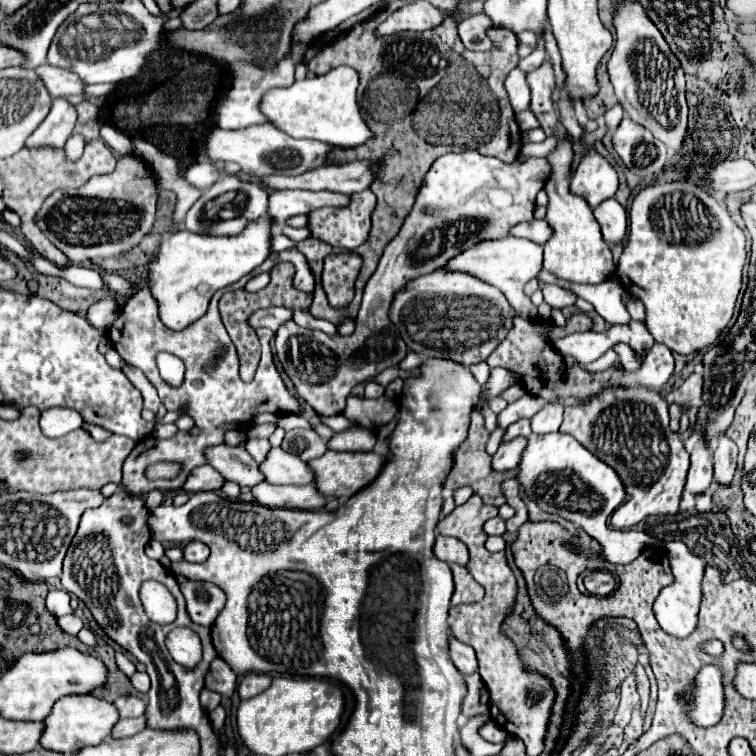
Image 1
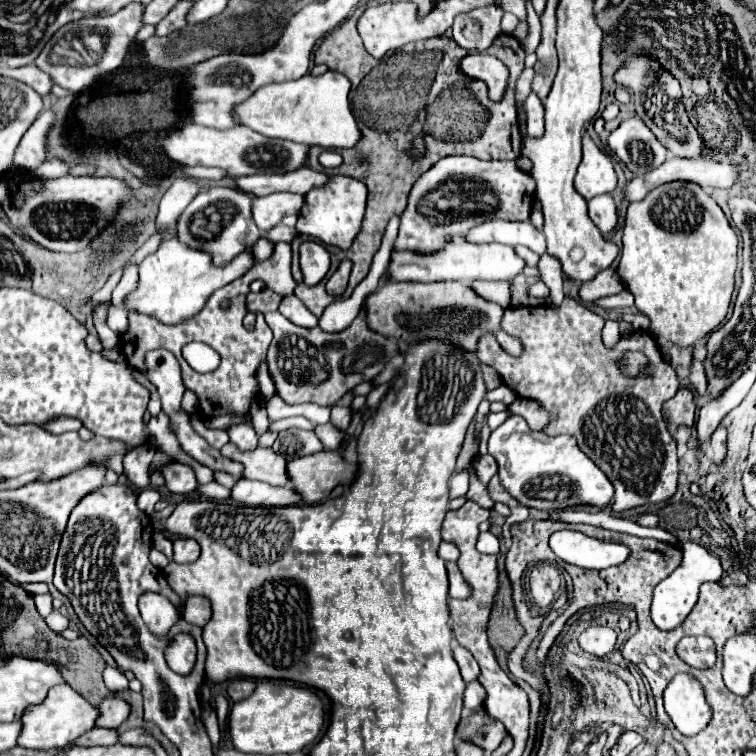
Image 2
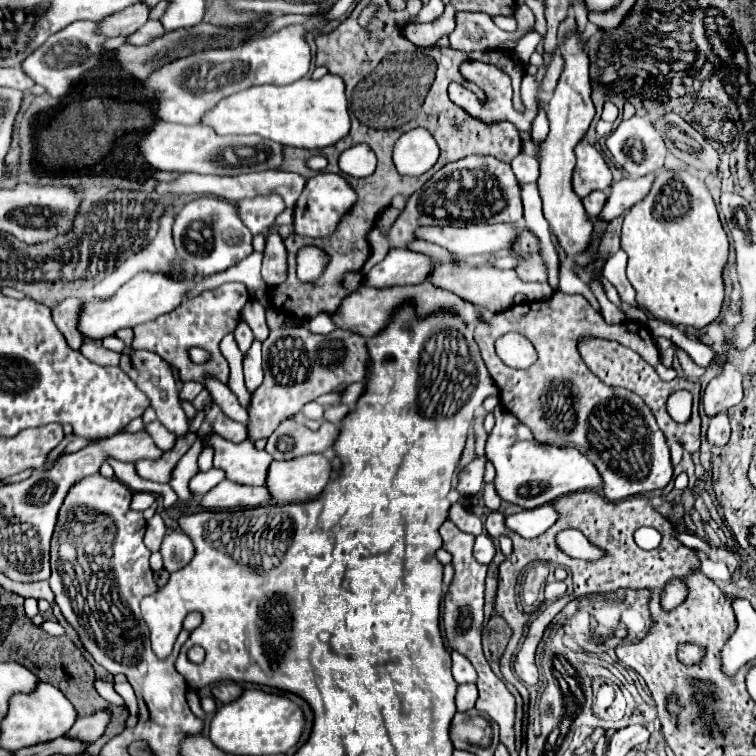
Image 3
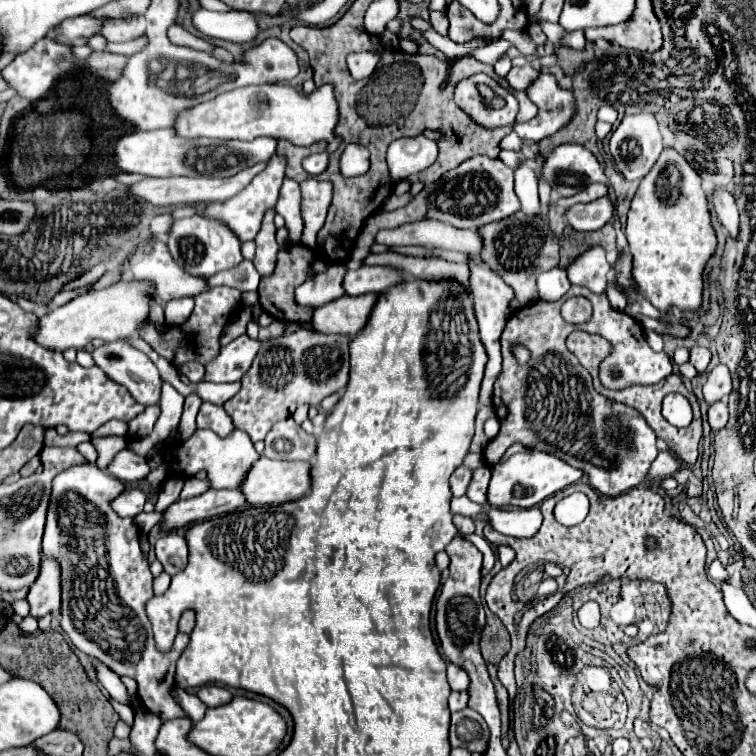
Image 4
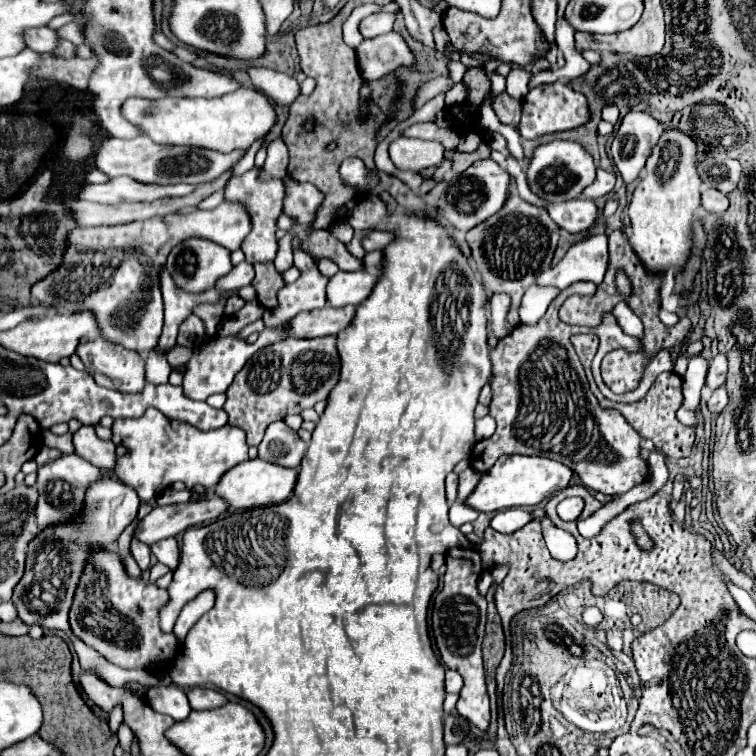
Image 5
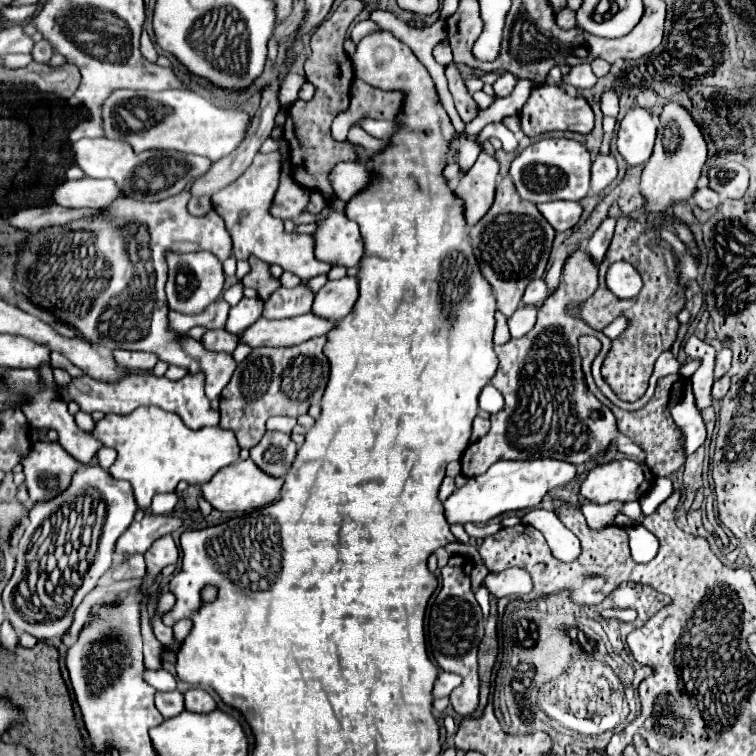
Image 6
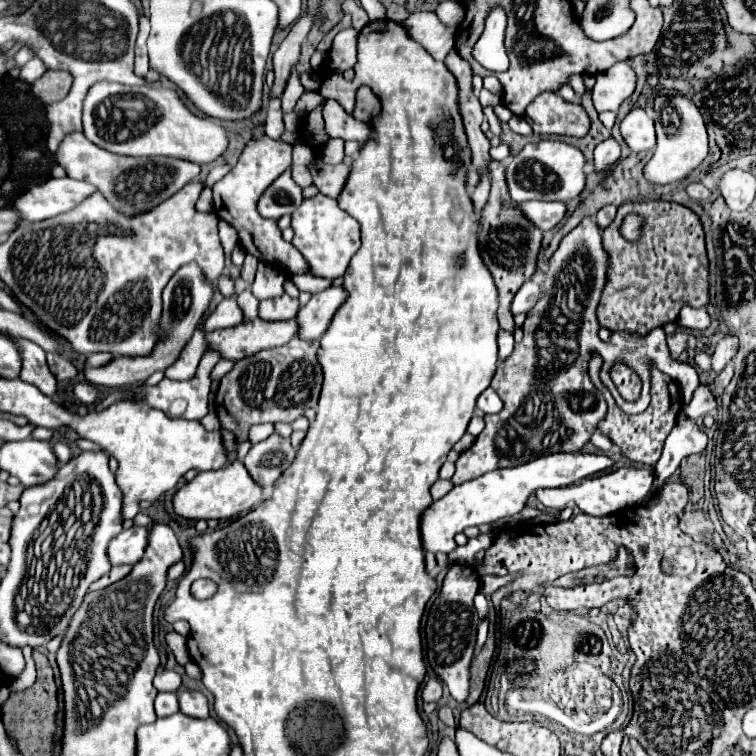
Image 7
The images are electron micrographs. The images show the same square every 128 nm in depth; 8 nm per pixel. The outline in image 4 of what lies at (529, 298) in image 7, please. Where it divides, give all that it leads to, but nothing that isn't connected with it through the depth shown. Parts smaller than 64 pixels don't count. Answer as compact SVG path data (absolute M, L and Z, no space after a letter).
M590 246L570 266L566 266L570 284L586 286L588 290L596 294L606 290L608 272L610 272L610 266L602 246Z

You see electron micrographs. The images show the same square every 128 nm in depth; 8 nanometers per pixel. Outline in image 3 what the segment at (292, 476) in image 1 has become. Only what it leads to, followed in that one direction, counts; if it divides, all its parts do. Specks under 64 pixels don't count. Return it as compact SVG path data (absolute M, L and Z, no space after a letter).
M214 432L200 436L202 448L214 450L214 468L224 470L226 478L244 486L264 486L264 472L272 462L268 452L258 450L252 440L228 442Z

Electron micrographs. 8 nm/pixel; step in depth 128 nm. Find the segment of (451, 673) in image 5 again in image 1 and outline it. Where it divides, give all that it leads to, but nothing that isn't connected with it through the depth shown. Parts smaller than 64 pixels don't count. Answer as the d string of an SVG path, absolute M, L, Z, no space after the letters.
M456 638L450 640L450 660L462 674L474 674L478 670L478 662L474 656L474 650L468 644L458 642Z

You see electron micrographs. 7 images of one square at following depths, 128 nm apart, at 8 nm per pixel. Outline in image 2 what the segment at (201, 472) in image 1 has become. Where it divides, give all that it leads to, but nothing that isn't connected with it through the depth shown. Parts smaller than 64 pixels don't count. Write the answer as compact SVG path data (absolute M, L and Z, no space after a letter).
M170 462L160 468L160 474L164 478L164 486L174 494L188 494L196 488L196 476L190 466Z

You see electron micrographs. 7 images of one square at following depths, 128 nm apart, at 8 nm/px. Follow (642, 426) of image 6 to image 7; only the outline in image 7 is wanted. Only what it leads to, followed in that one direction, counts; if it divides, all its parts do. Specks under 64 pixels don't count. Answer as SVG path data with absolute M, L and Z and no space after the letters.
M592 356L590 368L588 368L588 370L590 370L590 376L592 376L592 382L596 384L596 388L604 394L604 398L606 398L606 402L608 402L606 418L598 424L598 430L600 430L604 436L608 436L608 438L620 448L620 452L622 452L626 458L630 458L632 462L656 464L656 462L660 460L660 456L662 456L664 442L666 442L670 430L674 428L678 414L680 414L680 410L682 410L682 398L680 398L680 390L678 390L676 382L674 382L670 376L666 376L664 372L660 372L658 368L650 368L650 394L652 394L652 402L650 402L650 406L648 406L642 414L628 416L628 414L624 414L624 412L616 406L616 402L614 402L610 390L600 382L600 376L598 376L600 368L602 368L602 358L600 358L600 356Z

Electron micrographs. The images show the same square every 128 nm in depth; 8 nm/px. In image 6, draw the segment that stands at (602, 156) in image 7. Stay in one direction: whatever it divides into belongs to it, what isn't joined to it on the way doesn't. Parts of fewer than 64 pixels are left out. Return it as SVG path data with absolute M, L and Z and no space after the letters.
M598 154L592 162L592 192L598 194L616 178L618 168L612 154Z

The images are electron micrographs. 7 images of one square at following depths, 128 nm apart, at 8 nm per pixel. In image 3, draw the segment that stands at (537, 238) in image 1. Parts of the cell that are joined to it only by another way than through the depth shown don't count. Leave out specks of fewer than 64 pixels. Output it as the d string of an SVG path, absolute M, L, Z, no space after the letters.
M474 224L468 228L424 226L418 228L414 236L438 244L456 256L468 256L508 248L514 244L518 232L514 224Z

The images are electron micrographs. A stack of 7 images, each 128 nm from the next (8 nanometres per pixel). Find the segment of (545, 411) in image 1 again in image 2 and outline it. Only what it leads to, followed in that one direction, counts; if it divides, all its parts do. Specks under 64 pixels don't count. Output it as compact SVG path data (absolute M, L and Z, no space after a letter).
M518 398L518 400L514 400L514 402L508 406L508 410L510 410L512 414L520 414L520 416L528 422L528 426L530 426L532 430L540 430L540 428L548 422L548 414L540 408L540 404L532 402L532 400Z

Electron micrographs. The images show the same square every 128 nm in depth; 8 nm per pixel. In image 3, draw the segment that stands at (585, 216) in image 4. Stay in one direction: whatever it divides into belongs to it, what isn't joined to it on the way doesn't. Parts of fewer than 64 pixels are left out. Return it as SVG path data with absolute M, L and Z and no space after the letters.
M648 174L648 176L642 176L642 178L622 178L620 182L614 182L610 196L608 196L604 208L600 210L600 214L596 216L596 220L612 222L622 212L632 208L638 200L642 200L648 194L654 176L656 174Z

